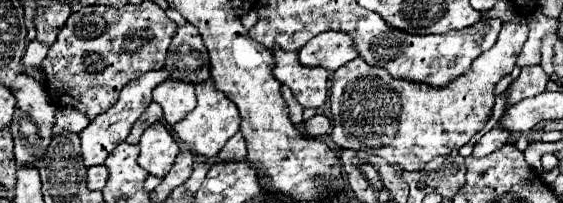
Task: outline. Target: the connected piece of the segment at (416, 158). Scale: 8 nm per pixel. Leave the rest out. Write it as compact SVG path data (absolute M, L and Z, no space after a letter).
M514 18L504 22L498 42L484 54L480 54L470 70L460 78L452 80L444 88L432 88L428 84L416 84L408 80L392 78L384 68L368 66L362 58L356 58L344 66L340 66L332 76L332 90L330 90L330 110L332 110L332 140L338 148L362 150L368 154L376 154L386 158L390 164L404 166L404 170L424 170L424 166L436 156L448 156L452 150L462 148L468 140L480 132L488 118L492 116L494 106L494 88L500 78L508 76L516 66L516 58L528 38L526 18Z

